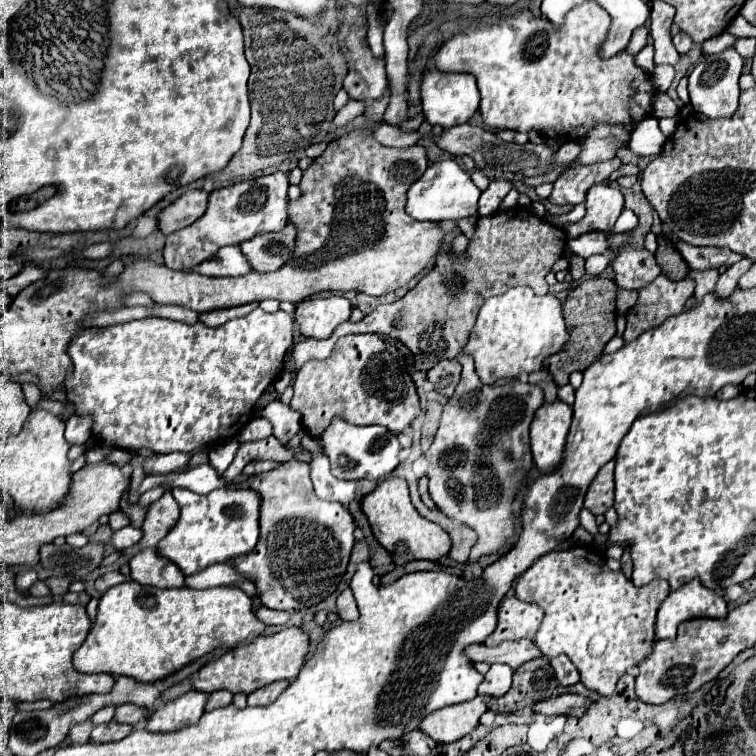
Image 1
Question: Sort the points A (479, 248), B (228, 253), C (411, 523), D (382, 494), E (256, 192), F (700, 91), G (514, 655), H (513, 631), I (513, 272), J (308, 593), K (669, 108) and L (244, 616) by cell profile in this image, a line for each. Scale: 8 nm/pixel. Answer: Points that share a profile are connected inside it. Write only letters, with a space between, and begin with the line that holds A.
A I
B
C D
E
F
G
H
J
K
L

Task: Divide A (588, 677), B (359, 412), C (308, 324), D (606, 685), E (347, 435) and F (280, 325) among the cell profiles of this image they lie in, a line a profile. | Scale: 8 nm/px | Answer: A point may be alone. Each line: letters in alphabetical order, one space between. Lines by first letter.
A D
B
C
E
F

